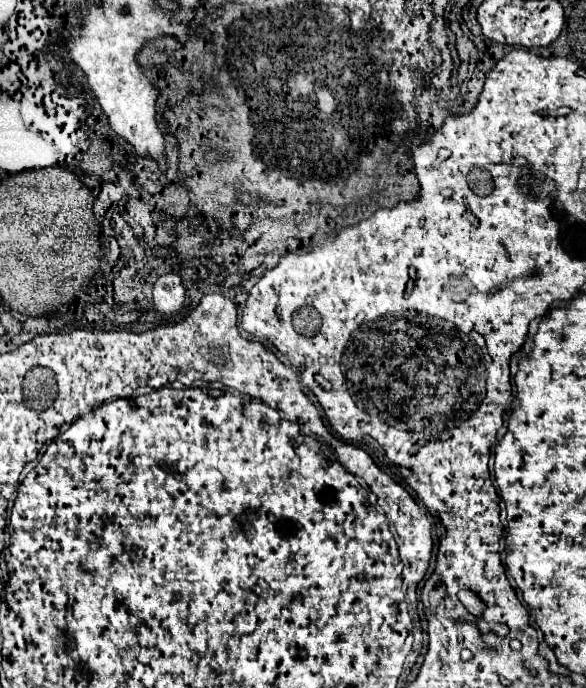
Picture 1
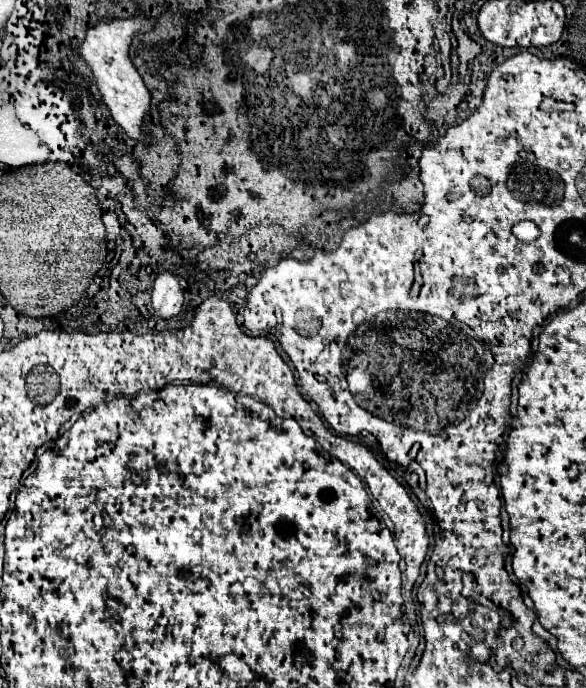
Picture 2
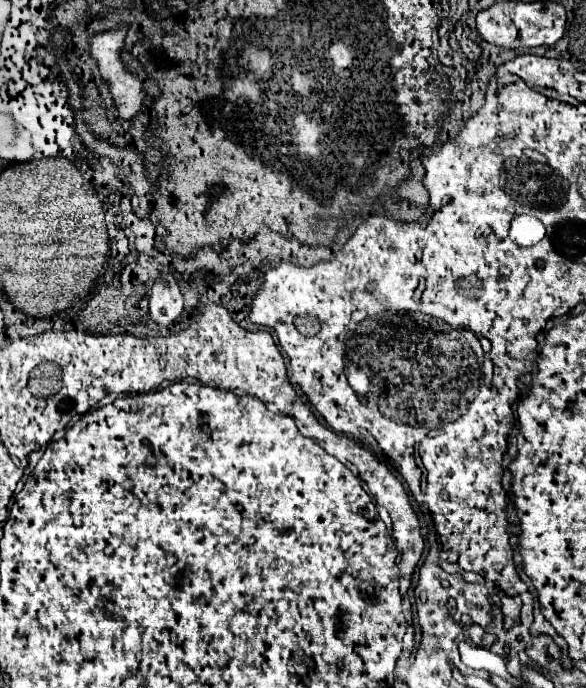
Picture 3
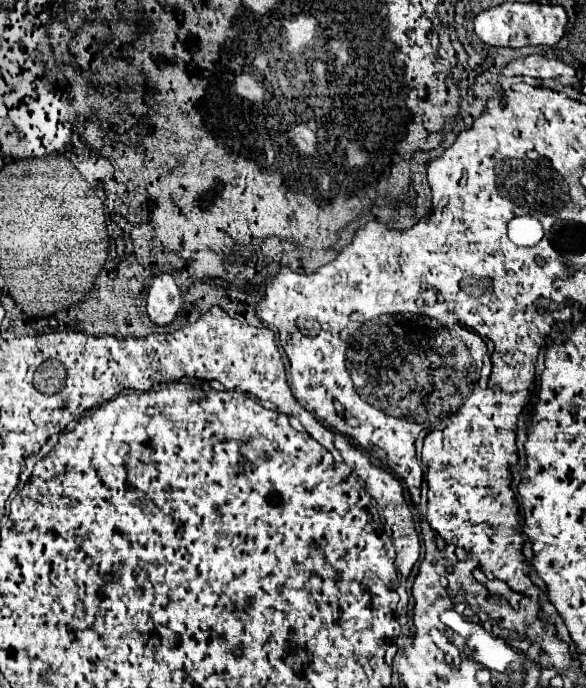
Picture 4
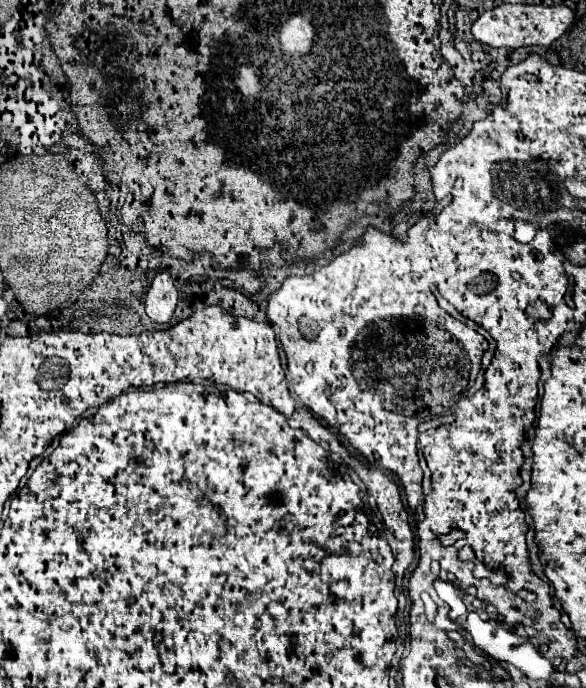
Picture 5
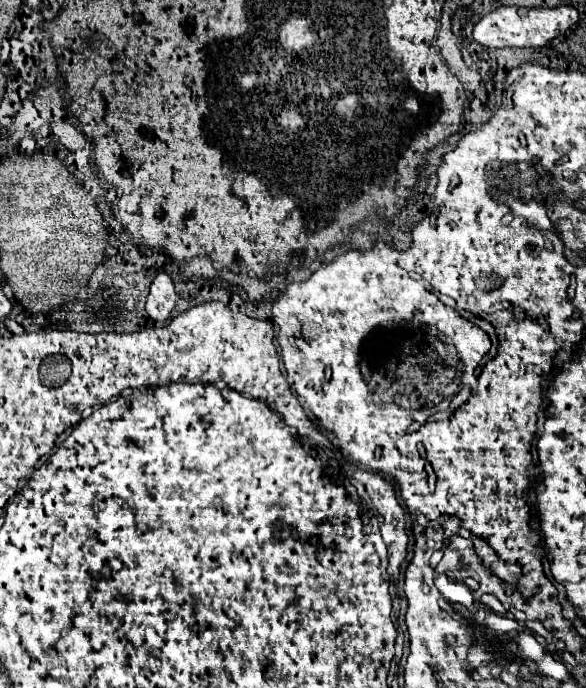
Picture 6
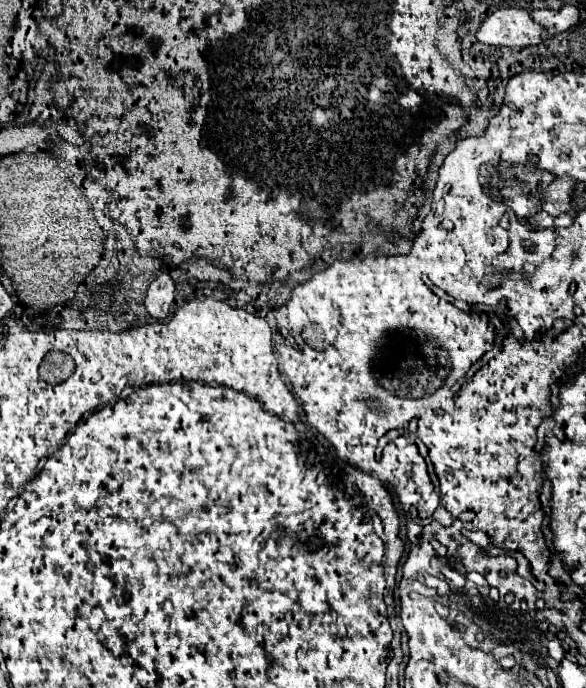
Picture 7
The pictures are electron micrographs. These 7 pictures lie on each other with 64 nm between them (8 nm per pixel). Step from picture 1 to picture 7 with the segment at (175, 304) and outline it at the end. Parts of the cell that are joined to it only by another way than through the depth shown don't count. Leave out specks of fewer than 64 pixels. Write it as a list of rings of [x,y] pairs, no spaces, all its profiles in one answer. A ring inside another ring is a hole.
[[[164,272],[150,284],[144,306],[152,318],[164,320],[168,318],[172,304],[174,304],[174,282],[170,274]]]

